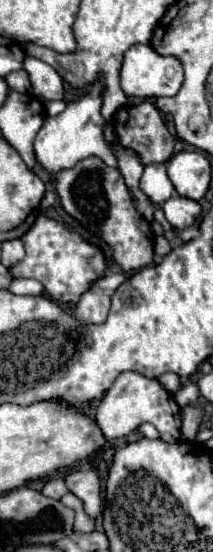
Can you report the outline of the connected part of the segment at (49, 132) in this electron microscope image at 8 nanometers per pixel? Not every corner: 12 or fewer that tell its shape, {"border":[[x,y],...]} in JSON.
{"border":[[101,82],[45,118],[35,136],[49,172],[99,156],[117,166],[105,138]]}

